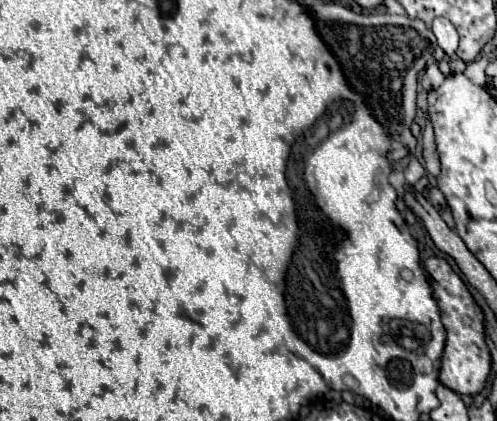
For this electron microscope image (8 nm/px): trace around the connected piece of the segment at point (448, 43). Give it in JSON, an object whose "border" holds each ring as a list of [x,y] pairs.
{"border":[[[437,17],[435,21],[433,21],[433,25],[431,25],[431,29],[433,29],[433,33],[435,33],[435,37],[437,37],[437,45],[451,57],[453,53],[455,53],[455,49],[457,49],[457,41],[459,41],[459,37],[457,37],[457,31],[455,29],[441,29],[441,21],[447,21],[445,17]]]}

